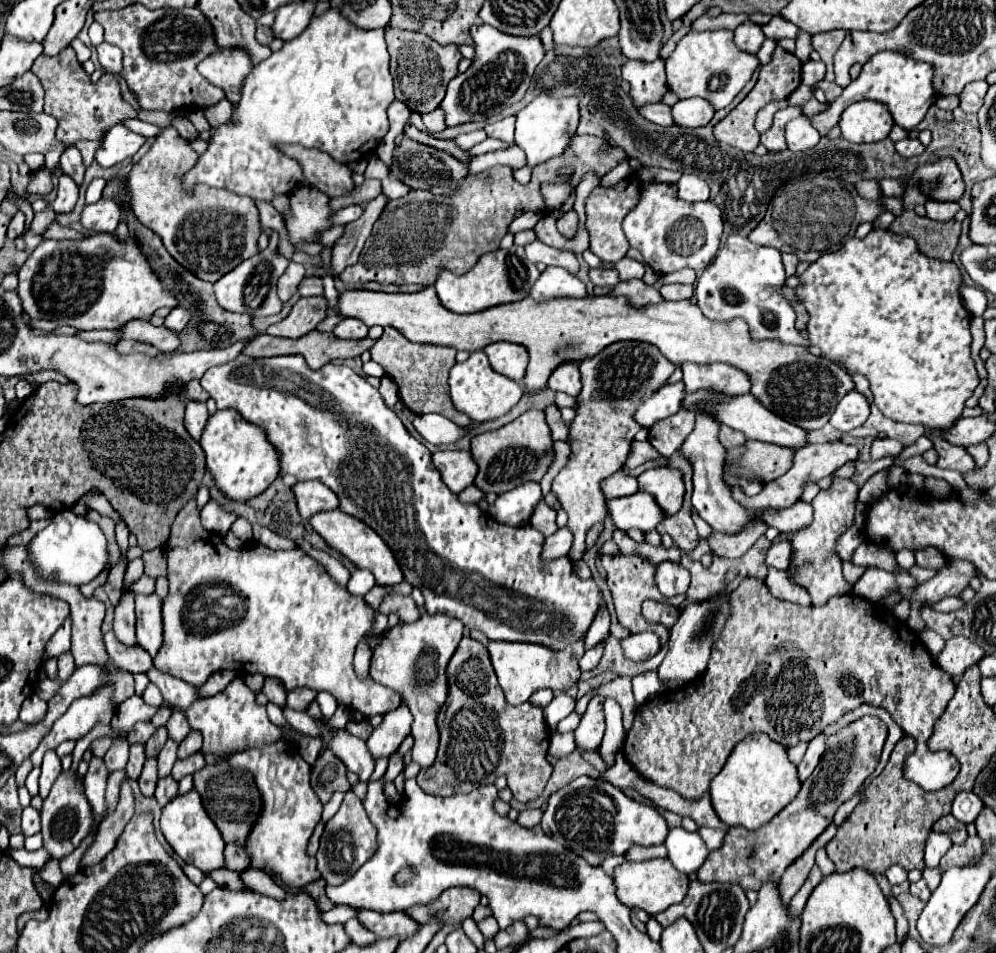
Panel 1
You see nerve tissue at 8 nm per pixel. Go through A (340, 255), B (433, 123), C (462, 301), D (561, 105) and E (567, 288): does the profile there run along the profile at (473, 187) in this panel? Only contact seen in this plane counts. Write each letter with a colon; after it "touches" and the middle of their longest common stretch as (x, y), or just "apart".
A: touches (366, 239)
B: apart
C: touches (467, 270)
D: touches (558, 155)
E: apart

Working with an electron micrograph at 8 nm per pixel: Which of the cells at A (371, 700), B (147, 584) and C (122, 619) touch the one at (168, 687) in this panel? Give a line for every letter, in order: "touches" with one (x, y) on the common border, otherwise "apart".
A: touches (176, 677)
B: apart
C: apart

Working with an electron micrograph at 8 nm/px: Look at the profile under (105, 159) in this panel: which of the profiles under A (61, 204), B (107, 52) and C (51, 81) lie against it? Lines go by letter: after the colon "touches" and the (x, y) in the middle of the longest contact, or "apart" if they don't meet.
A: apart
B: apart
C: touches (110, 126)

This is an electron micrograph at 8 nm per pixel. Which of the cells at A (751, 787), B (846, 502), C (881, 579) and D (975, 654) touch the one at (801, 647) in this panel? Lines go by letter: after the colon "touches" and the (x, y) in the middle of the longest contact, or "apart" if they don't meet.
A: touches (740, 741)
B: touches (830, 599)
C: touches (864, 597)
D: touches (942, 669)

